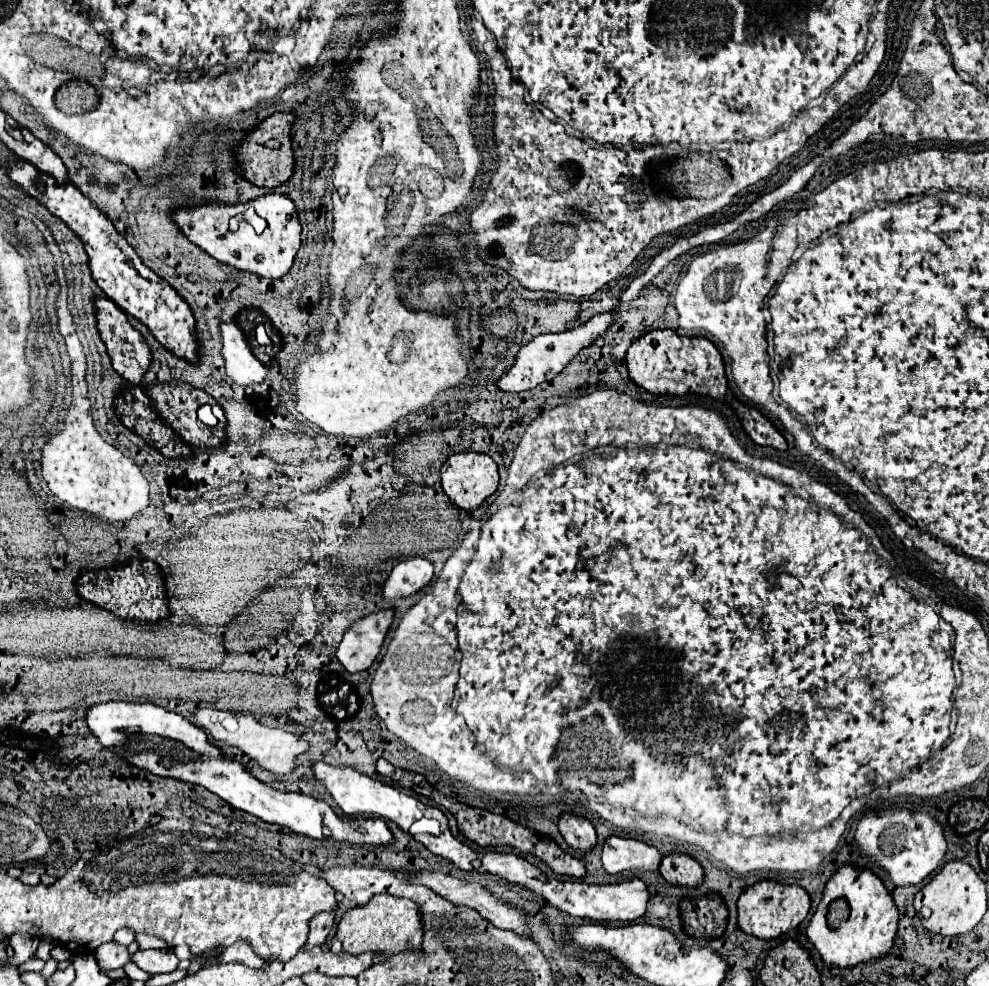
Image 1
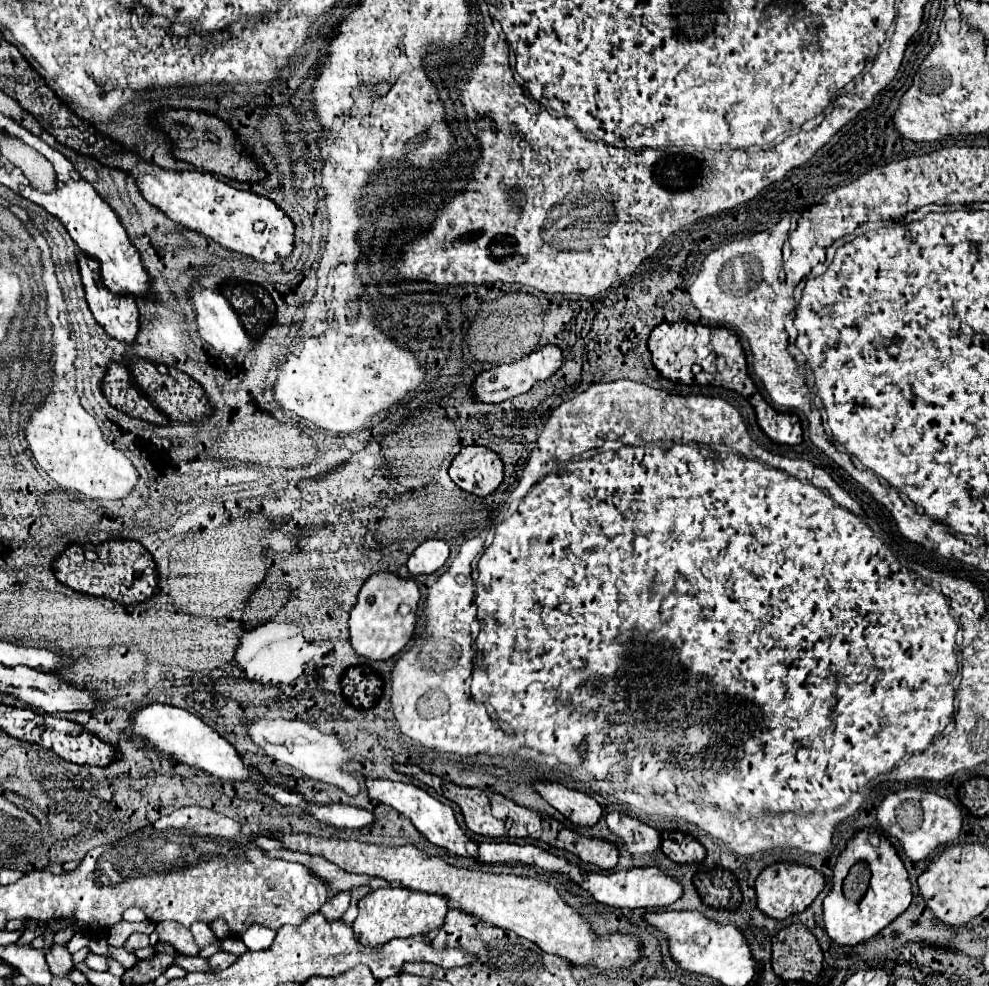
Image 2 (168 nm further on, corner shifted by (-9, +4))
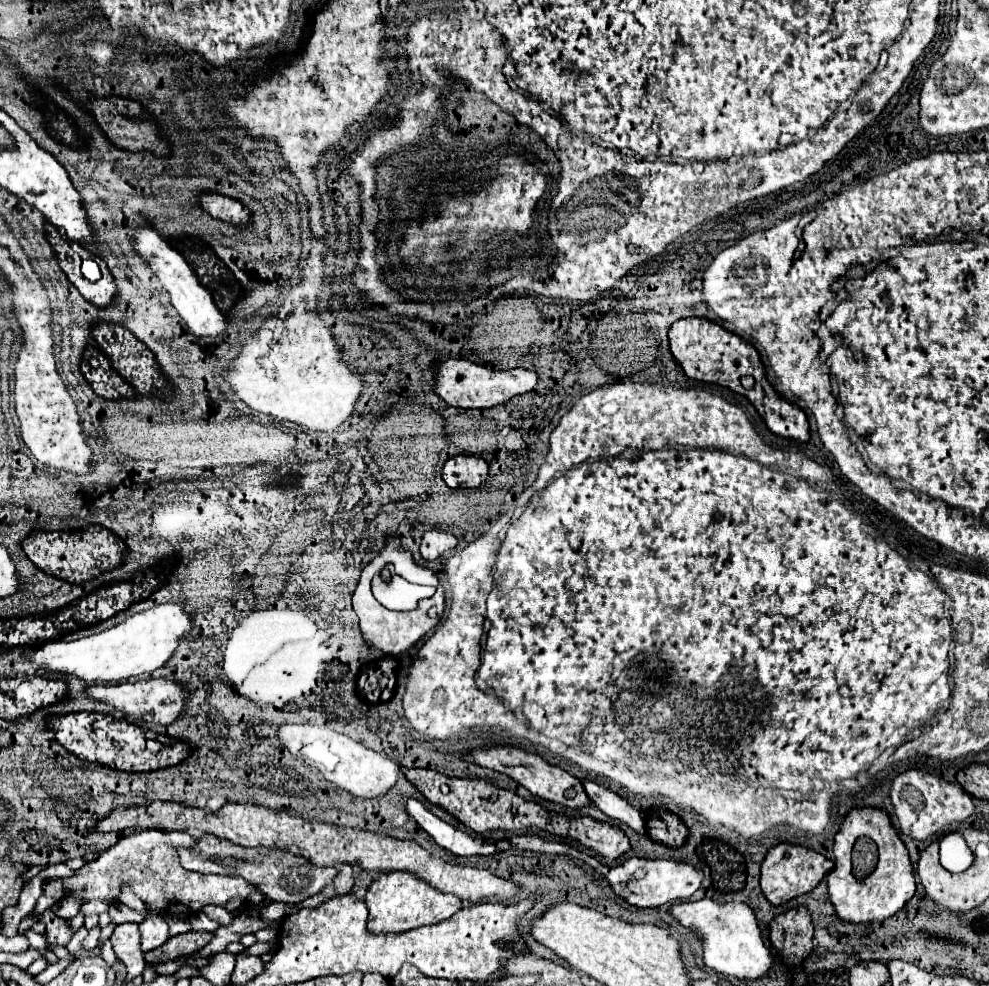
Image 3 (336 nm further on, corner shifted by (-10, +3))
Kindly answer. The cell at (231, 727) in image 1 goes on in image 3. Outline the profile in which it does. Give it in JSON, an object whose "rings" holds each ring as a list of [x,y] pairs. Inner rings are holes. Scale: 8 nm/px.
{"rings":[[[282,724],[276,730],[276,738],[284,750],[302,756],[304,760],[310,762],[310,766],[318,768],[328,782],[336,784],[338,788],[358,798],[376,798],[386,794],[396,784],[396,776],[400,772],[398,764],[392,762],[390,758],[380,756],[378,752],[354,742],[352,738],[328,728],[304,726],[304,724]]]}

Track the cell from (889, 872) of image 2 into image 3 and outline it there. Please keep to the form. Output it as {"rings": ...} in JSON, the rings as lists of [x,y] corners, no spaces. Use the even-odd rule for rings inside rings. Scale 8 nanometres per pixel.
{"rings":[[[862,808],[862,810],[852,810],[846,816],[834,838],[834,870],[830,872],[830,876],[826,876],[826,882],[828,882],[828,896],[830,902],[834,904],[836,916],[852,924],[888,920],[896,912],[900,912],[906,906],[906,902],[914,896],[916,882],[914,882],[908,850],[882,810]],[[860,836],[868,836],[870,840],[874,840],[878,844],[878,854],[880,854],[880,862],[876,870],[864,880],[856,880],[852,876],[852,864],[850,864],[850,852]]]}

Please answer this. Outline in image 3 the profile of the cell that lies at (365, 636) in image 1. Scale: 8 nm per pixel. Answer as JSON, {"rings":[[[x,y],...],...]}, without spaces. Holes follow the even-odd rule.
{"rings":[[[390,540],[388,546],[382,550],[382,554],[378,554],[364,570],[362,570],[362,576],[360,576],[360,582],[354,590],[354,596],[352,596],[352,606],[354,606],[354,612],[358,614],[360,618],[360,630],[362,630],[362,638],[372,644],[374,648],[382,650],[384,654],[390,654],[390,656],[396,656],[404,650],[408,650],[410,646],[414,646],[428,630],[432,630],[438,620],[440,620],[440,614],[428,614],[428,610],[424,612],[390,612],[388,608],[384,608],[372,594],[372,582],[378,574],[382,574],[386,570],[386,564],[388,562],[394,562],[394,556],[398,552],[398,542]],[[424,626],[424,628],[422,628]]]}

